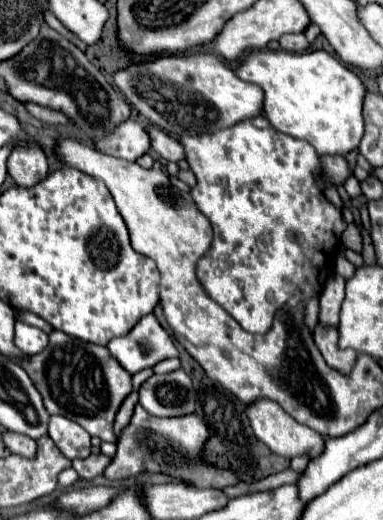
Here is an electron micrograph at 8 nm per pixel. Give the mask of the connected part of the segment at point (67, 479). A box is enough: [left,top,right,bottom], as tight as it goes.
[58,468,80,488]

